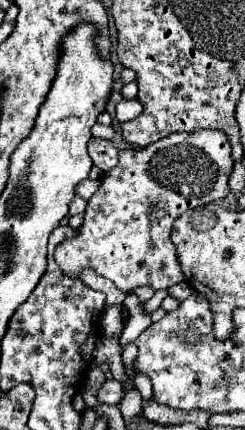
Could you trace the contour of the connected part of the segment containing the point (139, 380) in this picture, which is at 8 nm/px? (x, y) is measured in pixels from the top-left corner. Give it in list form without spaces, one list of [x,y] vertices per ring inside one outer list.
[[[132,366],[132,370],[134,370],[134,384],[136,384],[138,392],[142,394],[142,398],[144,398],[144,400],[152,398],[152,384],[150,384],[148,376],[146,376],[146,374],[140,374],[134,366]]]

